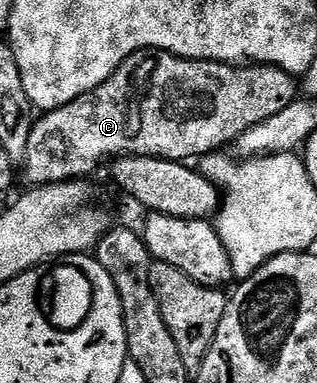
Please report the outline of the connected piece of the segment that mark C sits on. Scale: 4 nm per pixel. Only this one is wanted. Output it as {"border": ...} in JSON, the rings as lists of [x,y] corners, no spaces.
{"border":[[[140,50],[132,54],[116,70],[110,78],[103,80],[103,84],[96,86],[91,92],[71,100],[71,104],[60,106],[54,110],[44,111],[34,121],[31,140],[27,148],[27,156],[23,163],[23,178],[29,181],[30,187],[50,186],[53,182],[72,182],[84,179],[85,174],[89,174],[100,162],[108,163],[114,156],[124,156],[127,154],[140,154],[147,158],[166,158],[172,162],[188,163],[189,158],[200,160],[207,154],[224,151],[232,147],[247,128],[255,128],[255,124],[263,124],[263,120],[271,120],[271,116],[276,116],[287,108],[287,104],[297,101],[299,97],[299,82],[294,75],[288,74],[285,70],[280,70],[275,66],[258,66],[256,64],[234,64],[232,62],[212,62],[202,58],[181,58],[178,54],[172,54],[166,50]]]}

